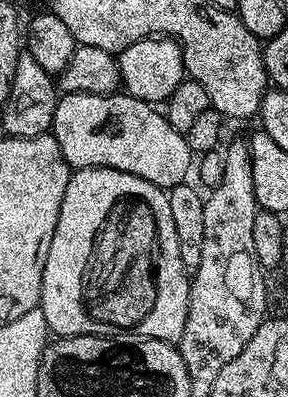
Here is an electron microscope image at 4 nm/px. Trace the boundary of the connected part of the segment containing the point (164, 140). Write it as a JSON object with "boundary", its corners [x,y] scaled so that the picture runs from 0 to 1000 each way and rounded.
{"boundary":[[[434,232],[392,237],[236,237],[219,234],[194,262],[181,335],[194,363],[208,363],[208,383],[222,383],[222,403],[257,428],[302,428],[309,418],[358,418],[417,433],[444,433],[458,443],[486,443],[486,453],[514,453],[514,463],[542,463],[580,484],[604,469],[628,469],[649,456],[646,436],[663,436],[667,390],[646,340],[611,332],[597,312],[583,312],[573,285],[500,252],[472,252]]]}

